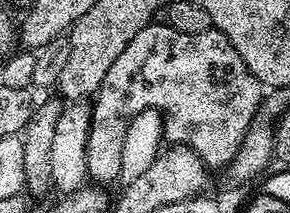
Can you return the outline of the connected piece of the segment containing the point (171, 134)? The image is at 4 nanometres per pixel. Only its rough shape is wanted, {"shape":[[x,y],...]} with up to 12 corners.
{"shape":[[149,23],[92,100],[86,169],[120,173],[128,123],[228,168],[263,102],[231,41]]}

